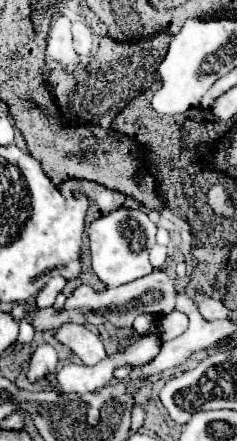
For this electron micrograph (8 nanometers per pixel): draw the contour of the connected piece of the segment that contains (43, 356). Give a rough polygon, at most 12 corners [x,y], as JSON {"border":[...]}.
{"border":[[50,343],[34,349],[28,381],[44,379],[56,369],[58,355]]}

